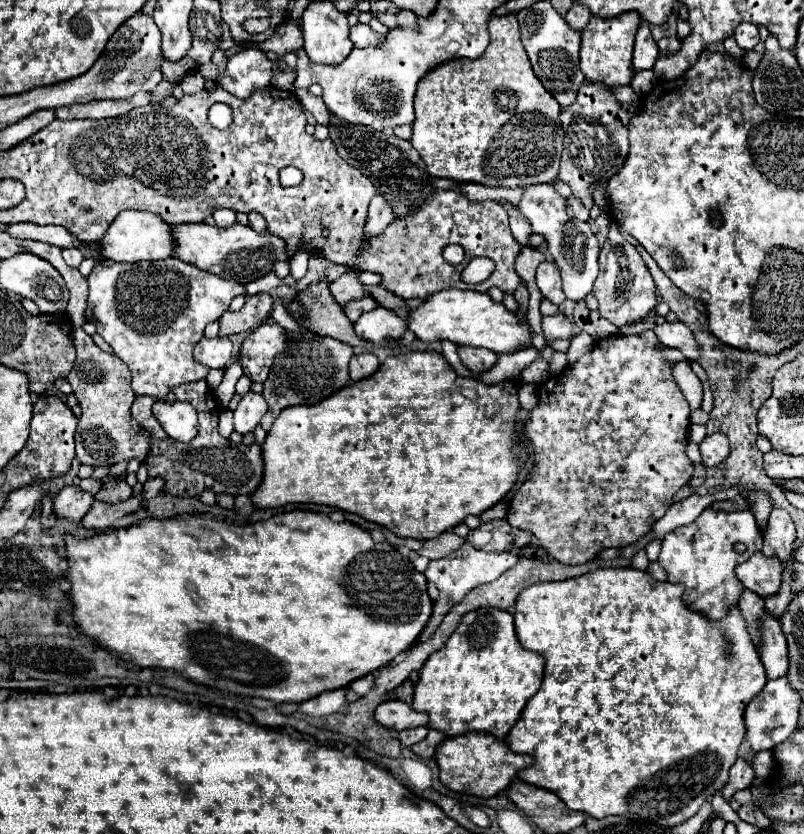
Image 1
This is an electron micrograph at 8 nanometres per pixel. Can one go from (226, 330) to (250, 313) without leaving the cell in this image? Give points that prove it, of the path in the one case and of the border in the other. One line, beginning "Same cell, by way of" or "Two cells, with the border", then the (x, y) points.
Same cell, by way of (238, 319)

